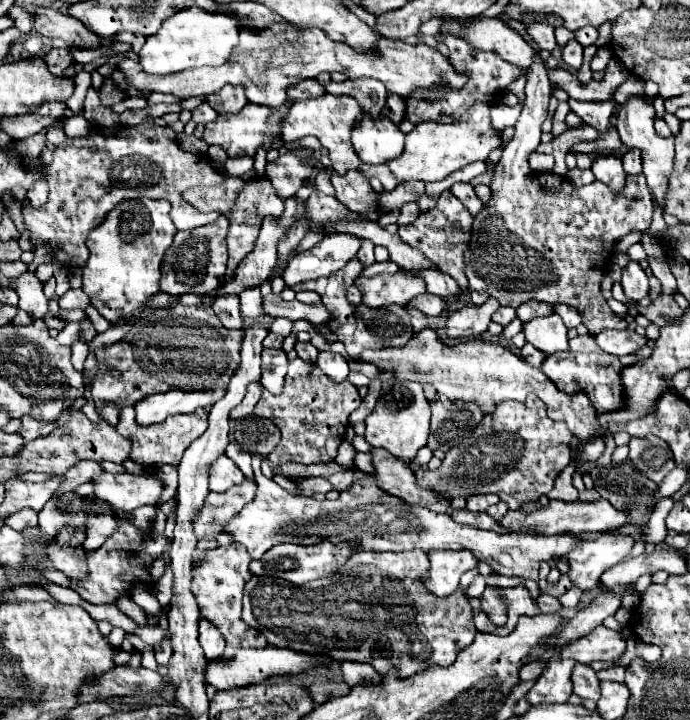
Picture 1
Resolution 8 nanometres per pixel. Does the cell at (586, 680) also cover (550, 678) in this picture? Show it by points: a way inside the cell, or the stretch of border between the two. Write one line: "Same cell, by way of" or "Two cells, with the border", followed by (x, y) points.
Two cells, with the border (574, 693), (572, 684), (572, 670), (574, 669), (576, 662)

